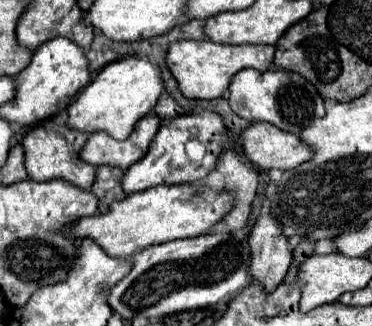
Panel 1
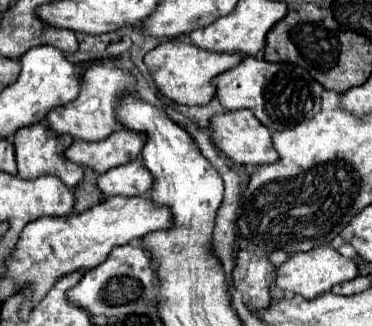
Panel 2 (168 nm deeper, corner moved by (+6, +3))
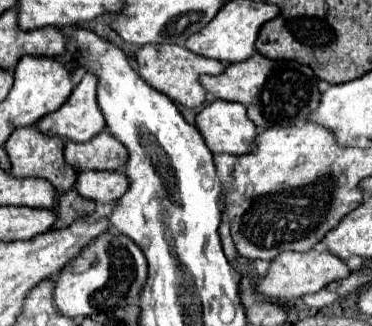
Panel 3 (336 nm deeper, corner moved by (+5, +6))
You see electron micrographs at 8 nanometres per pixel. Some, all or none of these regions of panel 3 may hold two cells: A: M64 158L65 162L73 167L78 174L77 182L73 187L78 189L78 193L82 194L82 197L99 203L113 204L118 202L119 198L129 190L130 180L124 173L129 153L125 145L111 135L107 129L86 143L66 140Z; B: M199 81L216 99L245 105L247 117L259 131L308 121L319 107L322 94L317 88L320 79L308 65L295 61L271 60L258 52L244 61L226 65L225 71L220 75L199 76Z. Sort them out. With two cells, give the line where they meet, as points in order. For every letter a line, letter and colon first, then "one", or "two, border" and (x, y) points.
A: two, border (123, 170), (89, 169), (78, 174)
B: one

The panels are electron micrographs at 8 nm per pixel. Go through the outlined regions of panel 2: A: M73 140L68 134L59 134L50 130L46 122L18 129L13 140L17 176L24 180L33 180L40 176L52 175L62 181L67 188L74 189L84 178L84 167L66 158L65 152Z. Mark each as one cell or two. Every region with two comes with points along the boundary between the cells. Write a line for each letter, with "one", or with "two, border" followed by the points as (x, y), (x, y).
A: one

